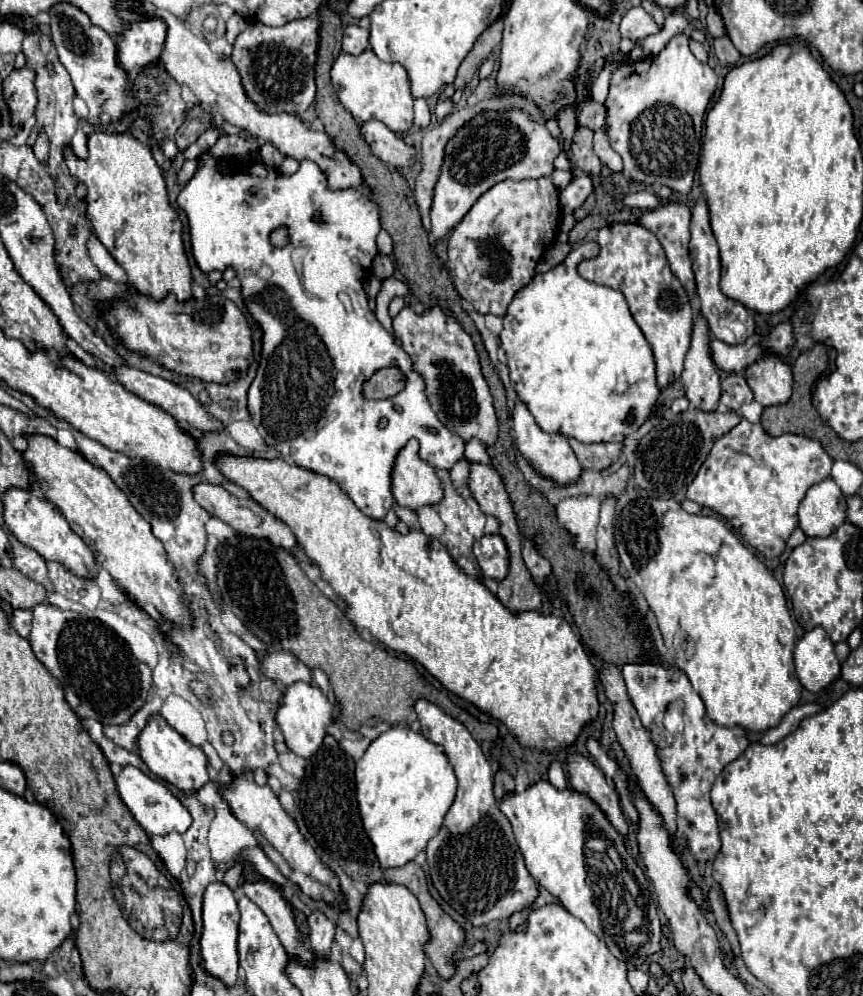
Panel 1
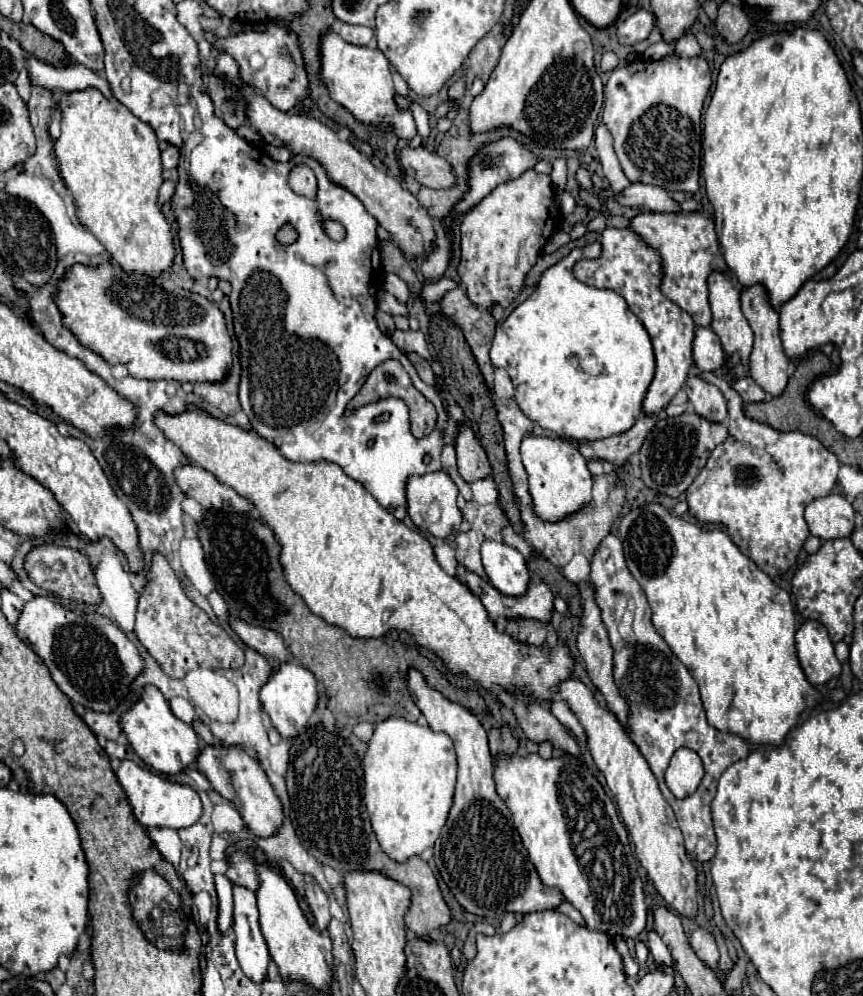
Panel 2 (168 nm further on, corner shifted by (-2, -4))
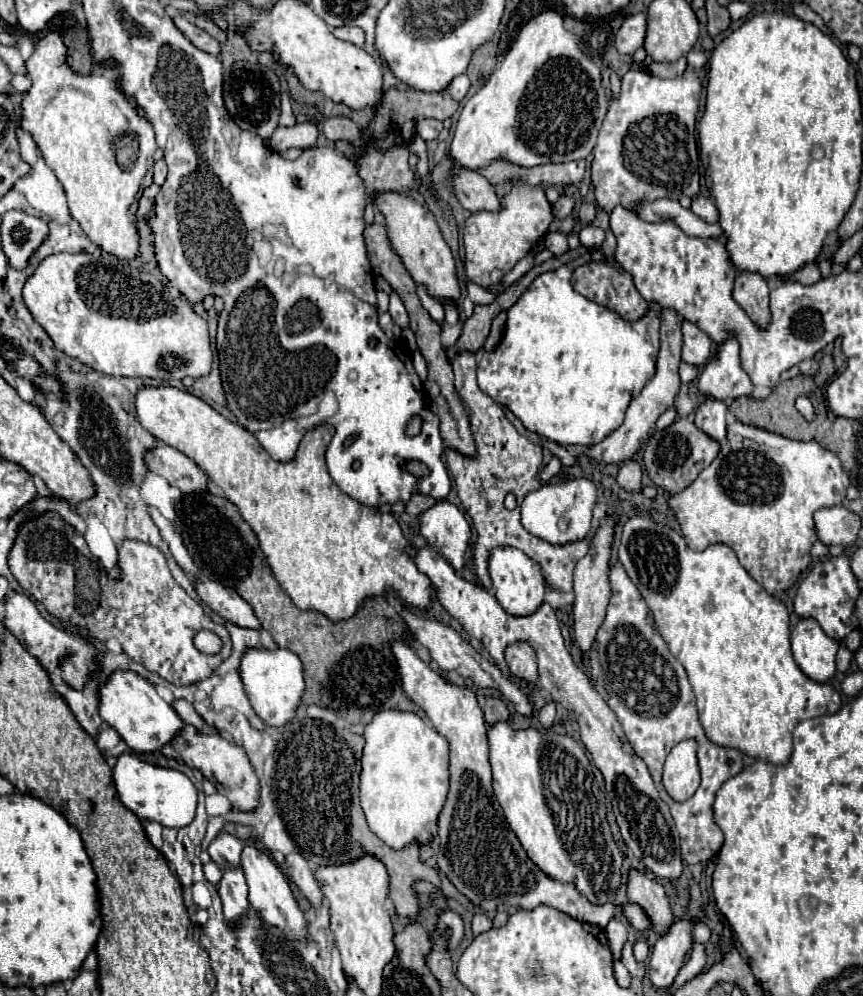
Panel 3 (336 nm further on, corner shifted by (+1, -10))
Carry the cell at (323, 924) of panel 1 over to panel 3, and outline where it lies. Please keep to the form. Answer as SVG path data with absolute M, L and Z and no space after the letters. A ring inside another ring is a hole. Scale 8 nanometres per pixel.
M294 851L290 855L286 855L286 863L284 869L288 873L288 877L300 887L300 891L306 895L306 899L312 903L312 907L318 907L322 903L322 889L318 887L312 869L308 867L306 859Z

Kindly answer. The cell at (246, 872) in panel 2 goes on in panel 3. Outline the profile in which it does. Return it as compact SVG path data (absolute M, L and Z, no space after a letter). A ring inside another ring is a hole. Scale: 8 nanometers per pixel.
M220 831L216 839L208 845L208 853L210 853L210 859L218 863L218 867L230 867L230 865L236 867L240 865L242 847L244 843L238 837Z

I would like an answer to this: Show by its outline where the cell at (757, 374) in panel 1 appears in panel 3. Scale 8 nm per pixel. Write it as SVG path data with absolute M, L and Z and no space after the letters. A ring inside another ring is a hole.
M738 271L736 281L734 281L734 301L746 311L746 315L758 323L758 325L768 325L770 321L770 309L768 309L768 281L750 271Z

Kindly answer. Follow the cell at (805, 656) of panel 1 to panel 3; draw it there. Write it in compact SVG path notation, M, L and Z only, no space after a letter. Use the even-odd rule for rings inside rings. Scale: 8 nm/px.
M800 619L792 627L790 639L794 659L810 679L824 683L836 673L836 651L840 643L830 639L816 619Z

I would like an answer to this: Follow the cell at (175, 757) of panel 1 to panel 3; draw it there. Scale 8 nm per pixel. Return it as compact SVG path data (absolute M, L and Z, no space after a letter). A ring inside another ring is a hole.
M114 671L104 683L98 685L98 713L100 717L118 731L126 745L140 753L150 753L162 749L174 739L174 735L184 727L178 713L156 693L154 685L148 683L134 671Z

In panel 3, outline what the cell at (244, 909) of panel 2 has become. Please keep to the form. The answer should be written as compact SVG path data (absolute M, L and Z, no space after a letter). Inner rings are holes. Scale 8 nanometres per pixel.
M242 867L222 869L222 879L218 883L218 895L224 905L226 919L240 919L250 903L248 903L248 885L242 873Z

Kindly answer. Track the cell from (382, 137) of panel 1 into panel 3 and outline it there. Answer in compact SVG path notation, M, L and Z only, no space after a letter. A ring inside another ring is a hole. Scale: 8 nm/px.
M460 169L456 175L452 175L452 185L456 191L456 197L460 205L468 211L500 211L500 195L498 187L492 185L484 175Z

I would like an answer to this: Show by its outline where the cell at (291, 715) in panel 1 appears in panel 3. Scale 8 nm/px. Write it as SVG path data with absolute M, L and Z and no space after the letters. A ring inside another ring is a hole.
M248 647L240 659L240 679L254 713L264 723L272 727L282 727L288 719L294 717L304 693L304 673L298 655L282 647L274 651L264 647Z

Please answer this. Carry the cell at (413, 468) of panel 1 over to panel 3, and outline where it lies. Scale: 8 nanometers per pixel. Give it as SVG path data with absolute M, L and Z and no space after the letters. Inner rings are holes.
M438 501L434 507L424 511L420 517L420 531L458 573L464 569L464 555L470 549L472 529L456 505Z

